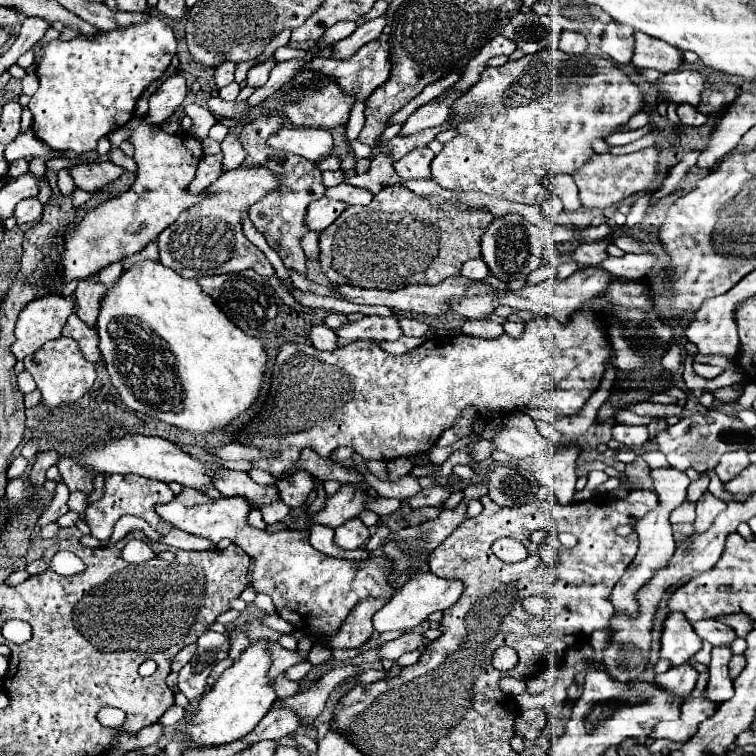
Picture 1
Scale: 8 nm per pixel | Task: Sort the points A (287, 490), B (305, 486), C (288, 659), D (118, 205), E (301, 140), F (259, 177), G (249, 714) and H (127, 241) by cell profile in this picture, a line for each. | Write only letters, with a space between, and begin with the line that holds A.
A B
C
D H
E
F
G

